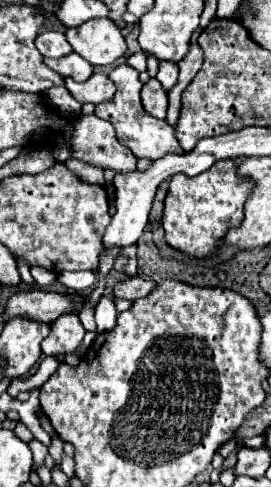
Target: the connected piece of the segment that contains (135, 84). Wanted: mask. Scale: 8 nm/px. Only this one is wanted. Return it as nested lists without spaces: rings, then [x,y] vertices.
[[[123,63],[123,65],[117,65],[109,73],[109,79],[115,83],[117,93],[113,95],[111,101],[97,105],[95,107],[95,115],[101,117],[101,119],[107,119],[115,127],[119,143],[125,145],[125,147],[129,147],[137,157],[149,157],[149,159],[159,159],[159,157],[165,157],[167,153],[181,153],[183,149],[181,149],[179,141],[173,135],[175,129],[167,121],[151,117],[143,109],[141,99],[139,99],[139,91],[141,91],[139,73],[131,65]]]

